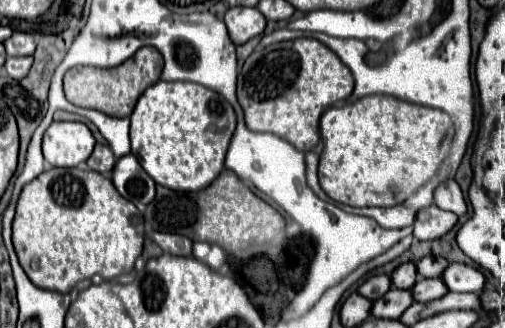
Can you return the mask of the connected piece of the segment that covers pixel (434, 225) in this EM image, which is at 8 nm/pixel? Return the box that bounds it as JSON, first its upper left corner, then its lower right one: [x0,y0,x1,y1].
[414,205,458,241]

